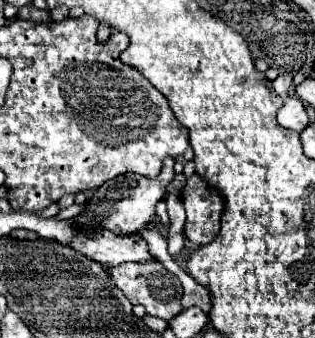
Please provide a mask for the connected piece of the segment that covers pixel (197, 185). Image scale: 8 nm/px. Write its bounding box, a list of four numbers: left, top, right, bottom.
[182,173,222,246]

